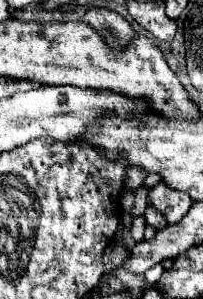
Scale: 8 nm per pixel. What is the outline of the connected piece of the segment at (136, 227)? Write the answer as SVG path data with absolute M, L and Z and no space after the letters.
M134 217L132 223L130 223L130 235L132 235L136 241L142 241L144 229L146 229L146 219L144 219L144 217Z

